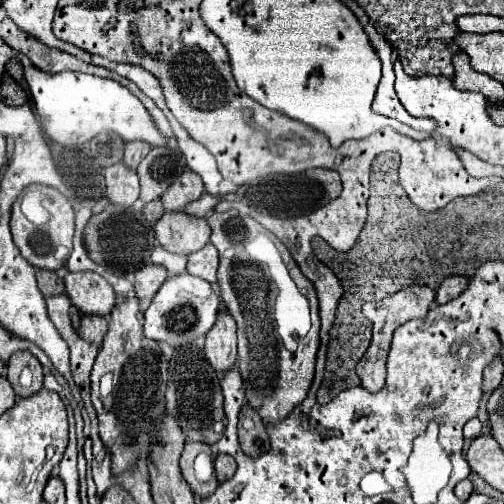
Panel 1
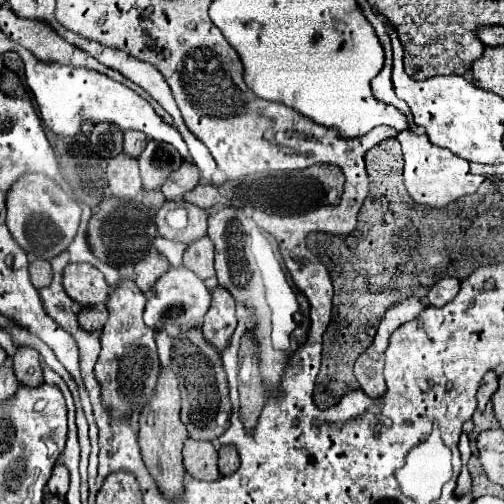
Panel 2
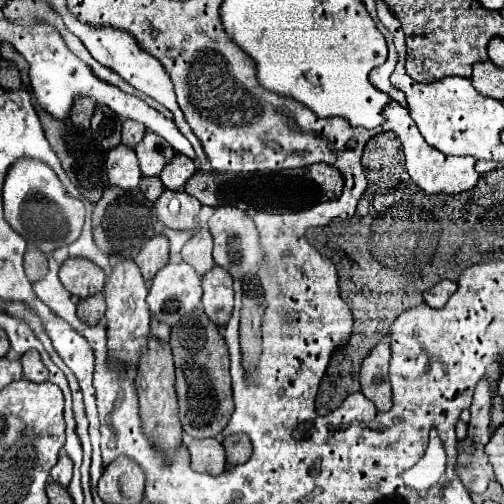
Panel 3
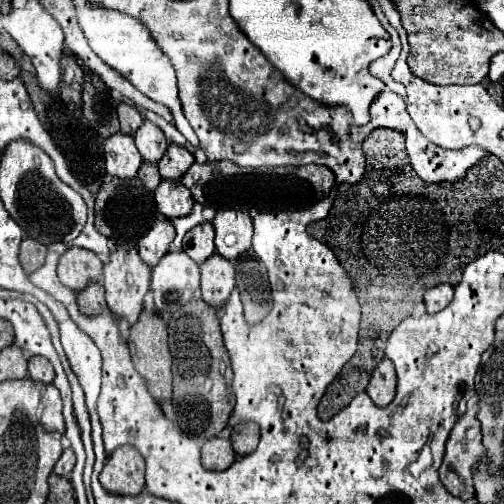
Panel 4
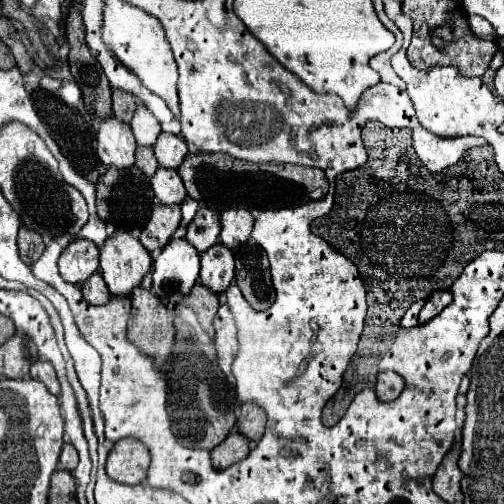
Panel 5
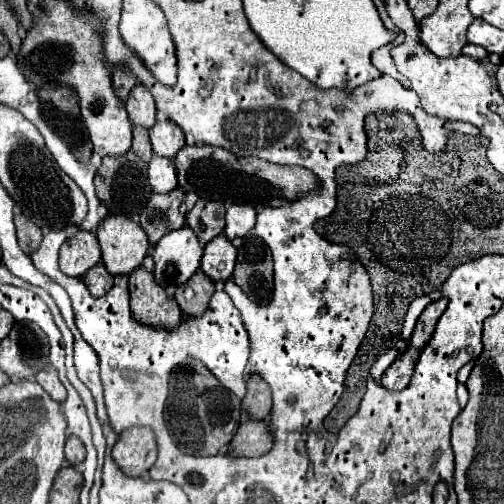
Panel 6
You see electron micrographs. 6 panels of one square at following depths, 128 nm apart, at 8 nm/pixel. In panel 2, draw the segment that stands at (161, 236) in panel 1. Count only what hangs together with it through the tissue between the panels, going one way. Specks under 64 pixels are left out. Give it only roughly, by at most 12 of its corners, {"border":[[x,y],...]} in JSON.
{"border":[[166,202],[156,214],[160,236],[192,244],[206,236],[206,210],[182,204],[188,226],[174,230],[164,220],[176,202]]}

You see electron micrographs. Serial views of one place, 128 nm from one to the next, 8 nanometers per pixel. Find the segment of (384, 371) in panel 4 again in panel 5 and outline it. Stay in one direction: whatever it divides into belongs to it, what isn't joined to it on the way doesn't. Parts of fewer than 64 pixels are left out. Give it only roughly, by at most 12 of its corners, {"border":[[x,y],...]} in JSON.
{"border":[[380,372],[376,396],[392,402],[404,390],[396,372]]}

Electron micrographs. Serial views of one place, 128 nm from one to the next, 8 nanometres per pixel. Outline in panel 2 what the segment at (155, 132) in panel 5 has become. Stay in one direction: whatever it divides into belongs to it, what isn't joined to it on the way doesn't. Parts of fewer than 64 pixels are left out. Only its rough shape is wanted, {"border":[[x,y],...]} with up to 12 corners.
{"border":[[150,140],[138,158],[142,188],[160,188],[182,164],[170,144]]}

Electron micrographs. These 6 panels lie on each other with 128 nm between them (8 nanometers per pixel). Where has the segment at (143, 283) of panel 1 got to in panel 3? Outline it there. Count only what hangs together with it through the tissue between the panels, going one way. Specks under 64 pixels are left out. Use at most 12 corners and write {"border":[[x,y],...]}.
{"border":[[156,234],[136,256],[144,280],[168,262],[168,240]]}

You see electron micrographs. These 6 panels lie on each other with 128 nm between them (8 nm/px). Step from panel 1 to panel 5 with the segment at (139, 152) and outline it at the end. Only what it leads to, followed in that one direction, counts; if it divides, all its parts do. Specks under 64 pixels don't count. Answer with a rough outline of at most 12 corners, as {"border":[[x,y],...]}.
{"border":[[112,90],[114,116],[130,124],[136,100],[128,92]]}

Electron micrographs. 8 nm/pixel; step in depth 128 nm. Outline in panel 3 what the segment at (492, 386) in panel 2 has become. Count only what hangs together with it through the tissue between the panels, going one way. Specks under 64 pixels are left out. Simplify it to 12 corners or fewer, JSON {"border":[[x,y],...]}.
{"border":[[492,388],[474,390],[466,440],[458,442],[456,472],[482,494],[492,478],[484,454],[490,440]]}

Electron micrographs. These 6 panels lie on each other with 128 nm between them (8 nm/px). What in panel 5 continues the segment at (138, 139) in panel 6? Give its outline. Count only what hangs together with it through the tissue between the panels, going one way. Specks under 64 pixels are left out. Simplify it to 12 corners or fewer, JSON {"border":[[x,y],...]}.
{"border":[[152,148],[136,150],[136,166],[152,178],[158,160]]}

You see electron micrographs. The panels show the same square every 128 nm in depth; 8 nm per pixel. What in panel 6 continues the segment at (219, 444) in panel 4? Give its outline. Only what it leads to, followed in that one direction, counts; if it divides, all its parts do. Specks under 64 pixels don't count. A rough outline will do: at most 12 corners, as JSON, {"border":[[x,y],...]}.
{"border":[[248,420],[228,444],[232,458],[262,456],[272,446],[266,424]]}

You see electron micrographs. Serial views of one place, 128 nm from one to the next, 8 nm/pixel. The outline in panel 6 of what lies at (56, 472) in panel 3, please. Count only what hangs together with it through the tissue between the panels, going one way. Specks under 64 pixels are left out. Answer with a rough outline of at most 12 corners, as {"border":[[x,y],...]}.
{"border":[[70,436],[66,440],[66,462],[78,466],[84,460],[84,444]]}

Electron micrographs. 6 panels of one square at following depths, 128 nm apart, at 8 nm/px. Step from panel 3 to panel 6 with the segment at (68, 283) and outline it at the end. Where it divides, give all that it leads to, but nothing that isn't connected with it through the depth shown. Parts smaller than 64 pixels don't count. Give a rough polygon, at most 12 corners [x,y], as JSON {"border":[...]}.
{"border":[[78,230],[60,248],[60,270],[84,276],[100,262],[92,232]]}

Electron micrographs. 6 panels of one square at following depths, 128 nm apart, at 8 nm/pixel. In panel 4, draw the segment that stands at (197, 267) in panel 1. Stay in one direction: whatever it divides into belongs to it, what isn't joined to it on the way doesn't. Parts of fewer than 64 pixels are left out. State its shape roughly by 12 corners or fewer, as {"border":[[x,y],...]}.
{"border":[[210,222],[184,236],[184,252],[204,264],[214,254]]}

